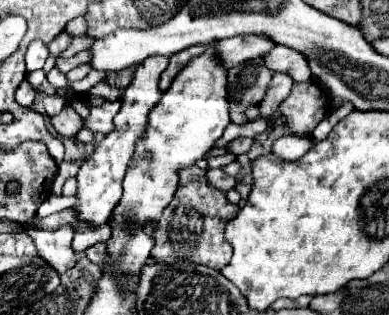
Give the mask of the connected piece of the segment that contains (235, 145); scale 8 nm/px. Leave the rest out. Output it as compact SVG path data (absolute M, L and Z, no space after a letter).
M238 137L238 139L230 141L230 143L226 145L226 149L228 149L230 153L236 153L236 155L240 155L240 153L246 153L246 151L250 149L250 145L252 145L252 139L246 139L246 137Z

